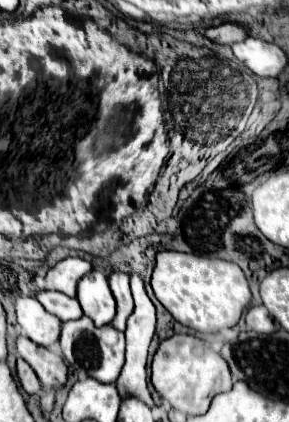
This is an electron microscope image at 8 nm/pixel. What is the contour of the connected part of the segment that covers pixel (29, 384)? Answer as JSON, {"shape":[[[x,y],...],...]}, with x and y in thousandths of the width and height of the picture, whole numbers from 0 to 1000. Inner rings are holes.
{"shape":[[[62,851],[62,898],[69,898],[90,931],[118,936],[138,927],[138,903],[131,903],[118,874],[97,860],[83,860],[83,851]]]}

